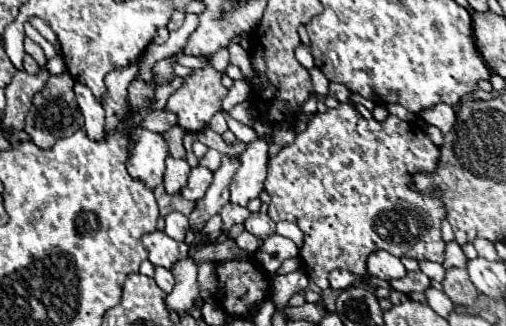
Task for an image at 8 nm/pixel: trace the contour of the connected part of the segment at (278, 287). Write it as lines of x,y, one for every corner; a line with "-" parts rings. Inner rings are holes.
304,270
286,274
286,276
272,276
270,278
270,300
274,304
288,304
288,300
294,294
304,292
308,288
308,282
310,280

